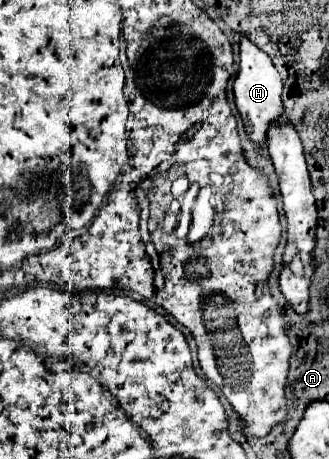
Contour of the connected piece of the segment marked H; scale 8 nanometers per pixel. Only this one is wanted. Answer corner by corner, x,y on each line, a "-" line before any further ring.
248,38
240,40
240,72
234,80
234,96
236,108
244,120
244,128
248,138
256,146
264,146
268,140
268,128
282,118
282,78
274,68
270,56
254,46

